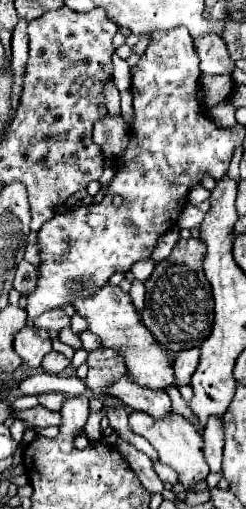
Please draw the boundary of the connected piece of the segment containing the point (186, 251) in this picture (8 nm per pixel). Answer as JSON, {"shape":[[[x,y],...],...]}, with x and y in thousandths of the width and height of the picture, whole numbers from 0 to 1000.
{"shape":[[[736,470],[687,501],[695,509],[630,521],[614,544],[589,552],[589,607],[573,627],[630,666],[687,690],[744,690],[817,682],[866,642],[866,576],[825,540],[833,477],[817,470]]]}

